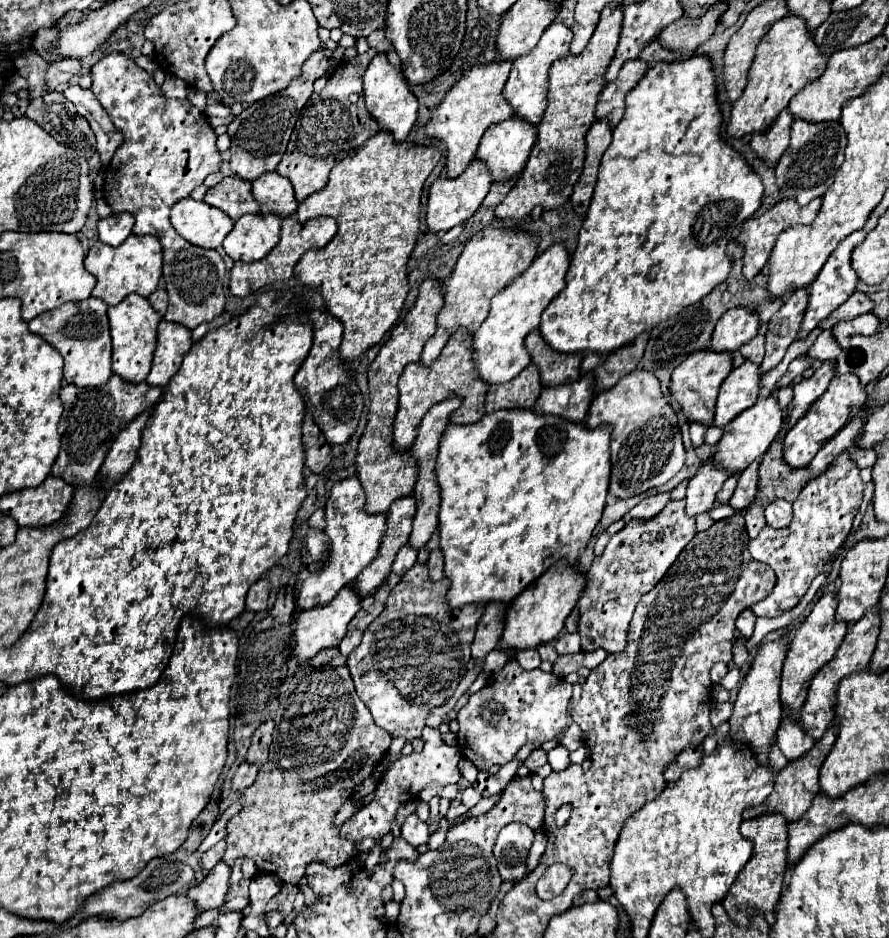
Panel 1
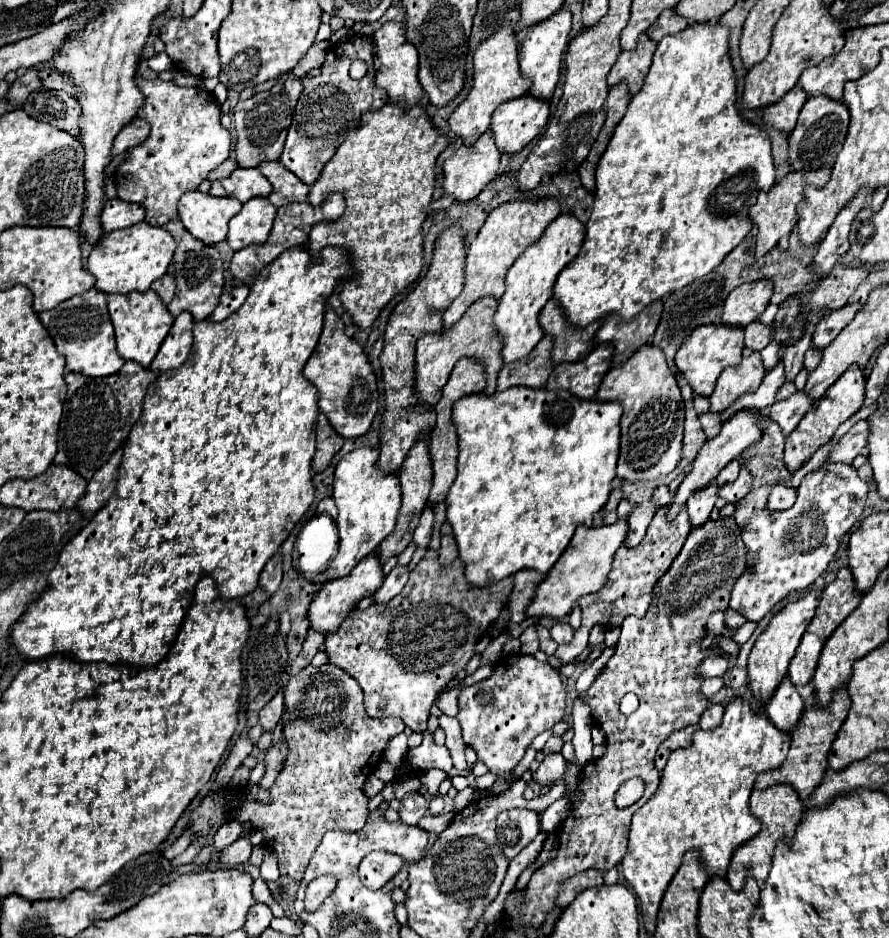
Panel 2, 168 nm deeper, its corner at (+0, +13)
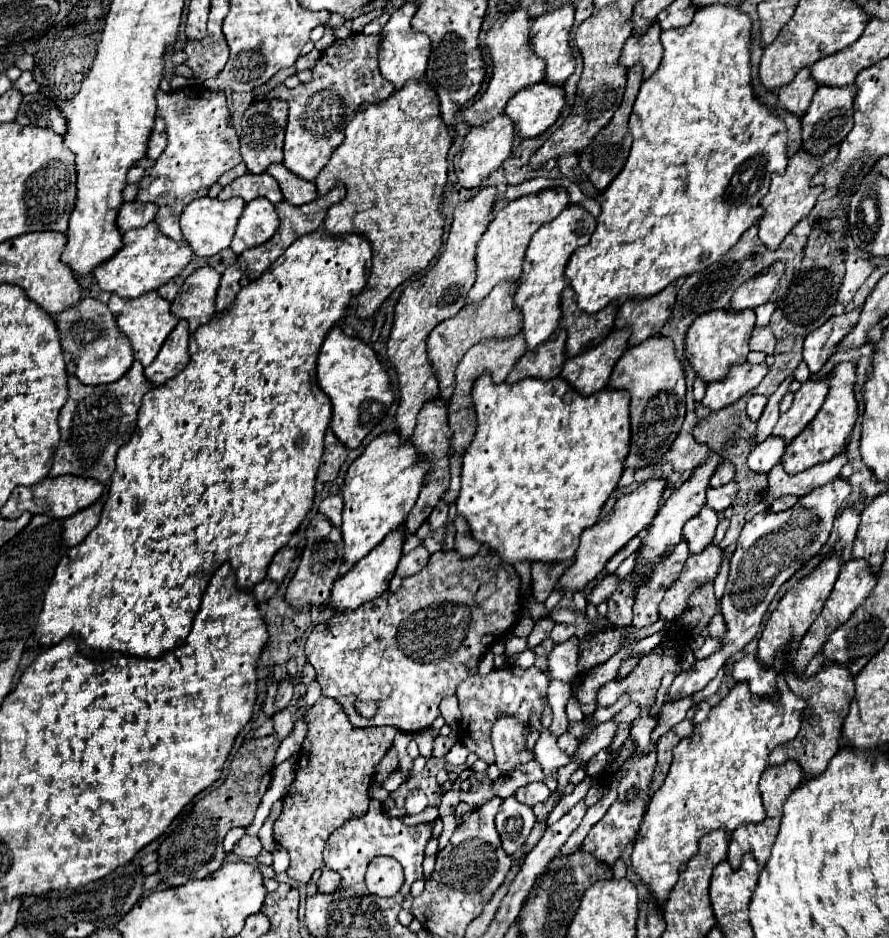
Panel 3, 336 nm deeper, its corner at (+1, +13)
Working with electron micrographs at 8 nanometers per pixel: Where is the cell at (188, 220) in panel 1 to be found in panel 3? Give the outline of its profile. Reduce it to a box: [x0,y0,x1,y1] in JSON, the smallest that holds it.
[180,198,244,256]

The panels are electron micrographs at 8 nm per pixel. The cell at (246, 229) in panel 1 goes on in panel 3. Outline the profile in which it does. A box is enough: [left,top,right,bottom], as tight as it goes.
[230,198,278,254]

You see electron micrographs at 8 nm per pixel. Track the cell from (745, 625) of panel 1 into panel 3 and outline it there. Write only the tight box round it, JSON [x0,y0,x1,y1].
[710,614,726,638]

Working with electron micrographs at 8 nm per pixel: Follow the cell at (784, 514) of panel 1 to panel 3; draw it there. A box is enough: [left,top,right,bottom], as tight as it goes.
[770,496,798,512]

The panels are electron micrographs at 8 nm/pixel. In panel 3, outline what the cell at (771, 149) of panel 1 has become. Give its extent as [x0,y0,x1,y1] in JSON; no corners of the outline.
[776,68,818,118]

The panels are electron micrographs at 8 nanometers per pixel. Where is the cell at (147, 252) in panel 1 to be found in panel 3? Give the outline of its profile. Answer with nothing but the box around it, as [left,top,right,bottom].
[92,222,192,298]

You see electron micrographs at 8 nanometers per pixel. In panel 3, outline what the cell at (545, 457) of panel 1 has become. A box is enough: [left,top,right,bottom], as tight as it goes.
[456,374,630,564]

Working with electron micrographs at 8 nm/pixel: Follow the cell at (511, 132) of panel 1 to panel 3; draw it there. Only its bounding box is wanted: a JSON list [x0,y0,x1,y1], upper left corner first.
[504,82,564,138]

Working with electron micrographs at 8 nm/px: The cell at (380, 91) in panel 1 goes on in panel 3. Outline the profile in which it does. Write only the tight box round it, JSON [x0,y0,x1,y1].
[378,2,430,90]

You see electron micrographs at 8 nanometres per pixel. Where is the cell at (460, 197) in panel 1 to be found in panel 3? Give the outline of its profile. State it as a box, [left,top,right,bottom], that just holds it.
[454,114,514,188]

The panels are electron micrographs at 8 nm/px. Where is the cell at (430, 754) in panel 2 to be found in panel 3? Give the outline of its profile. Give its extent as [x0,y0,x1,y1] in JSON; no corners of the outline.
[444,742,468,768]

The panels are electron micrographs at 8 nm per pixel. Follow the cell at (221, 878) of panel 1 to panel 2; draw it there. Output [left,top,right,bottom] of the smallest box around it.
[219,836,253,868]

